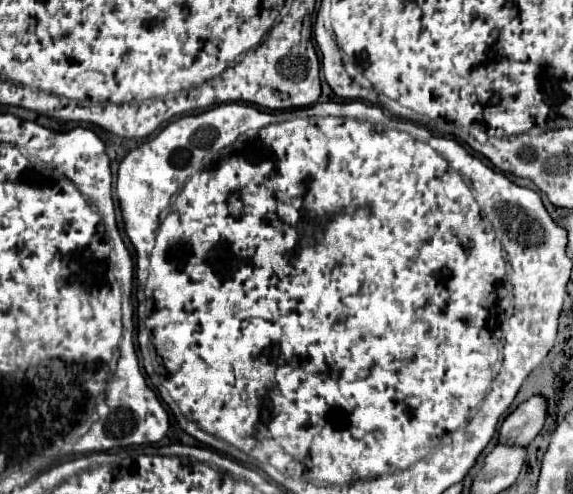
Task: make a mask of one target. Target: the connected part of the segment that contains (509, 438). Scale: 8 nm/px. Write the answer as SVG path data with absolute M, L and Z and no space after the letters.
M541 395L529 397L521 403L501 425L499 443L507 445L529 445L547 419L547 401Z

